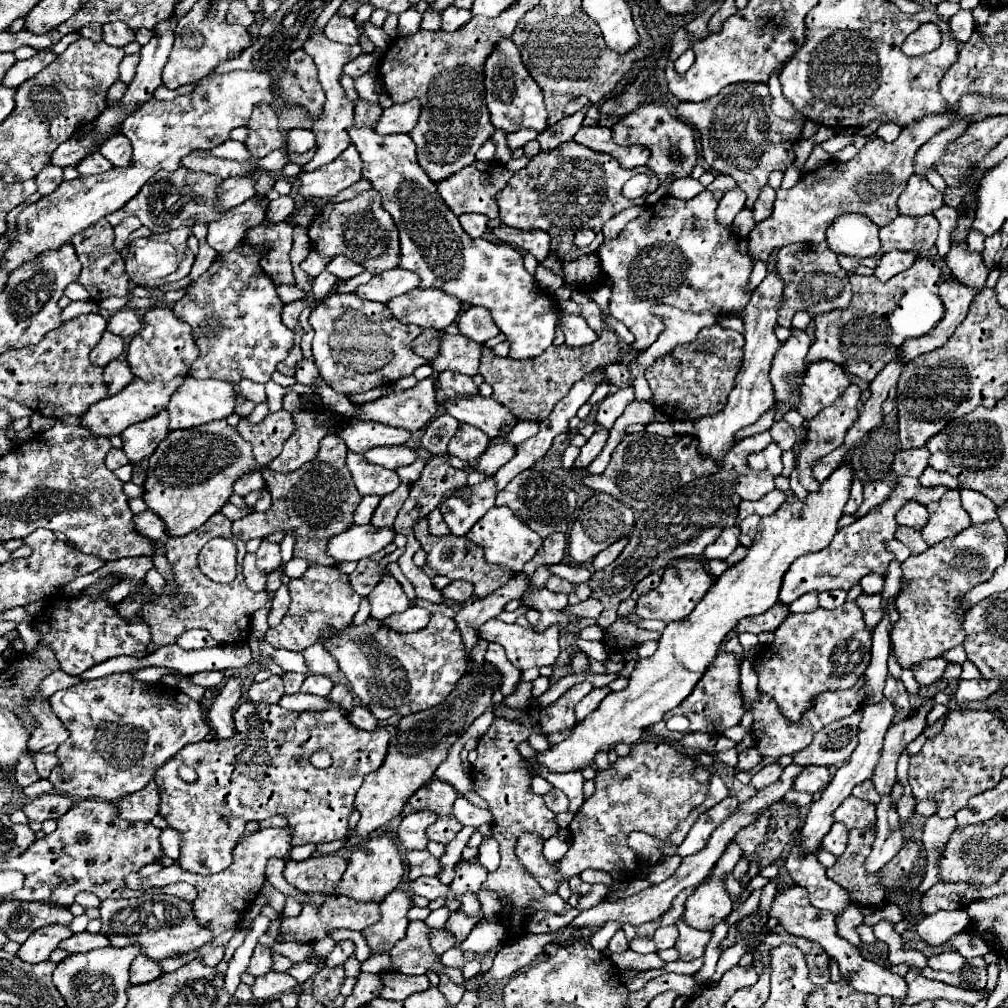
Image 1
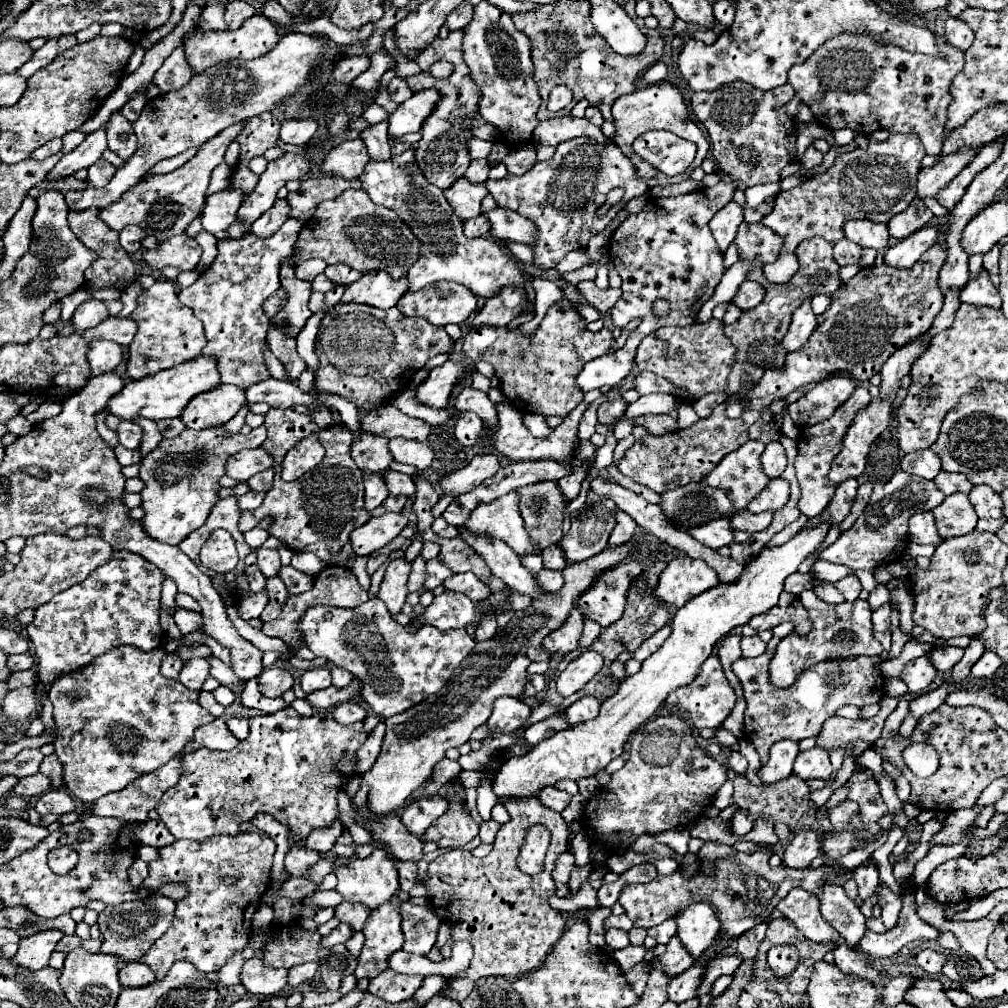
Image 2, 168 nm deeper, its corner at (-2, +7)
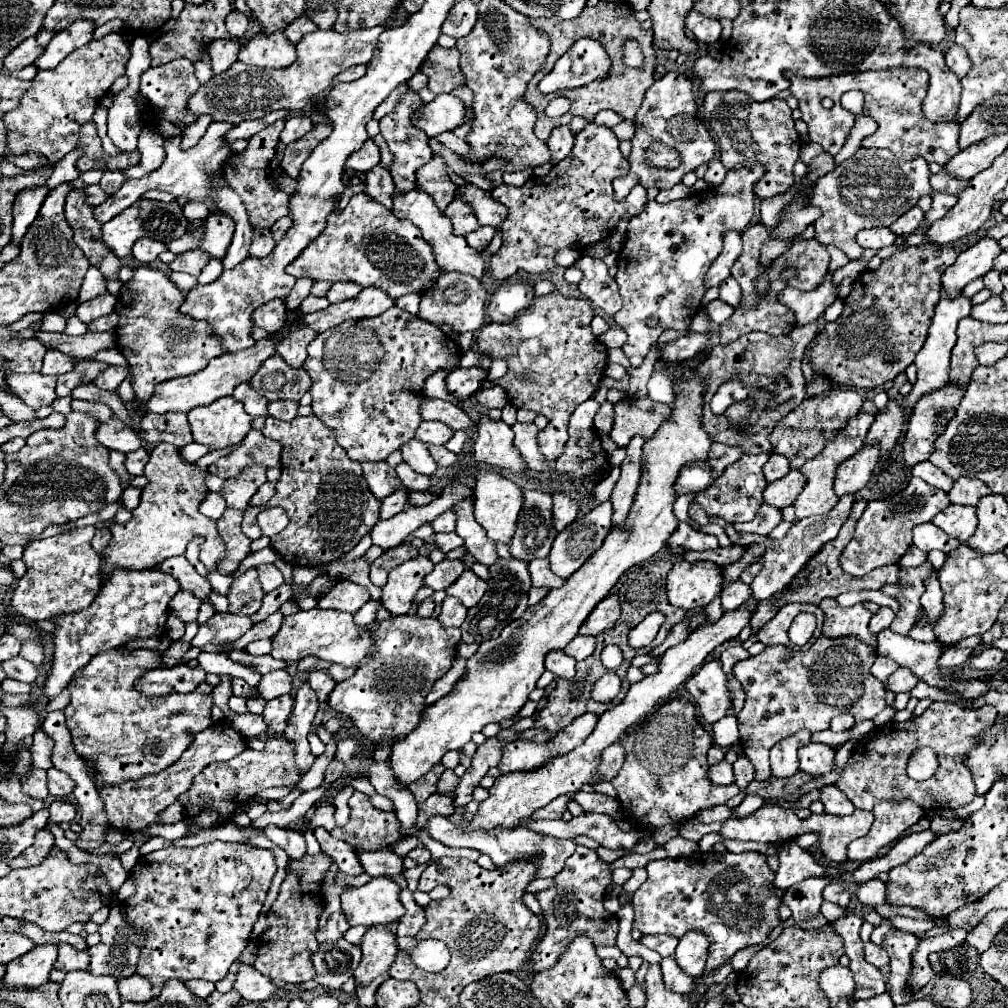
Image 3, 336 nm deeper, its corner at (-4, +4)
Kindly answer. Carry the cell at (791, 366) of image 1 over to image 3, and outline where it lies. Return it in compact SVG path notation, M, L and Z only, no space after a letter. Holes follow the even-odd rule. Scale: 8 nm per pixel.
M831 272L825 276L823 284L819 284L819 288L815 290L801 292L787 286L785 290L779 292L779 302L789 306L795 312L797 324L815 322L825 312L825 308L833 304L835 298L837 298L837 290L835 290Z

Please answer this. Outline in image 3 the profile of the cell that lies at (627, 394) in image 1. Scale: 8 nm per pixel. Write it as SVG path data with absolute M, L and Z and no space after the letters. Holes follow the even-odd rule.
M605 402L605 404L601 404L599 412L595 414L595 428L597 428L599 436L609 436L611 424L613 424L613 404Z

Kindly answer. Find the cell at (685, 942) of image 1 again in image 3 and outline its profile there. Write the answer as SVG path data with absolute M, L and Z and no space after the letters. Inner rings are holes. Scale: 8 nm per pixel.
M673 956L661 960L661 974L663 974L663 982L665 982L667 990L671 990L671 992L691 994L695 990L693 978L679 970L679 966L675 964L675 958Z

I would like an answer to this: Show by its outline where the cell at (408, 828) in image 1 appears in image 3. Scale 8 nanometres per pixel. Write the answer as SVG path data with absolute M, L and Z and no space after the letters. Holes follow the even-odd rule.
M431 794L425 802L419 804L417 828L423 828L431 816L451 816L455 812L451 794Z

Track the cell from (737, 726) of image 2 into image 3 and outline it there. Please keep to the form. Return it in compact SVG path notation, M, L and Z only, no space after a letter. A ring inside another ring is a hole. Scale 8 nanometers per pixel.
M731 646L727 648L723 654L721 654L721 664L723 664L723 672L725 674L731 674L733 670L733 664L737 664L739 660L747 660L749 658L749 652L743 648L743 646Z

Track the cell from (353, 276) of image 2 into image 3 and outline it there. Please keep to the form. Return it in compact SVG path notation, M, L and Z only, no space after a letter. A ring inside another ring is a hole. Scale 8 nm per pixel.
M335 282L331 286L331 290L327 292L327 300L329 302L343 302L343 300L357 298L359 292L361 292L361 288L355 282Z

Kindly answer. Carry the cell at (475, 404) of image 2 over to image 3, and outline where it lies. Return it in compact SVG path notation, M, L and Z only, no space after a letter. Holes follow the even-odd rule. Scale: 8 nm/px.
M481 416L479 420L475 458L491 466L507 468L513 474L527 472L527 464L523 464L519 450L513 446L513 430L505 422L493 422L489 416Z

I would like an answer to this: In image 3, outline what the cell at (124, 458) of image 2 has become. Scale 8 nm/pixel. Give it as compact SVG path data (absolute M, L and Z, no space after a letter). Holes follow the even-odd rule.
M137 448L135 452L127 454L125 466L127 466L127 470L129 470L133 476L143 476L143 468L145 468L147 460L149 460L147 450L145 450L145 448Z

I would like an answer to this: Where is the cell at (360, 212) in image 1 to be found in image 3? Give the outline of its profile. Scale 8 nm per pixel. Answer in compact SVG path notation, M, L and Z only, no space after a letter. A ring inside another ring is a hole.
M361 192L361 194L353 196L341 212L333 212L327 218L327 226L321 232L321 236L317 236L307 246L307 250L303 250L303 254L287 266L287 274L295 276L295 278L311 278L311 280L357 282L361 288L375 286L375 288L383 288L383 292L387 292L387 296L393 296L393 300L397 300L403 294L425 292L427 282L429 282L429 288L433 288L435 280L443 272L439 272L439 266L435 264L431 244L427 244L423 240L423 236L415 224L411 224L409 220L397 220L387 208L373 202L365 192Z

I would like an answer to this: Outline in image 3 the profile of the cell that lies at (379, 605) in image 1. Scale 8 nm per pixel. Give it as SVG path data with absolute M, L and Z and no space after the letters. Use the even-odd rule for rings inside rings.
M417 556L395 566L389 572L387 584L383 586L381 602L393 614L407 614L417 590L423 586L425 576L431 572L435 564L427 556Z

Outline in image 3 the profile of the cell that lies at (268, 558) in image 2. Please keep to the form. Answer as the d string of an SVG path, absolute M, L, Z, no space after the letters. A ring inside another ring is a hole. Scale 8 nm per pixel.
M273 564L259 566L257 574L259 574L259 582L261 582L261 588L265 594L273 592L275 588L279 588L283 584L283 574Z

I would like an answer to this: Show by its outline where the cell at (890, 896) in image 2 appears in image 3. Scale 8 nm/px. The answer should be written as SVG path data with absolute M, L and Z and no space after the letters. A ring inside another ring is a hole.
M869 880L869 884L861 884L857 888L857 900L861 904L869 904L869 906L877 906L877 904L885 904L885 892L887 886L881 880Z

